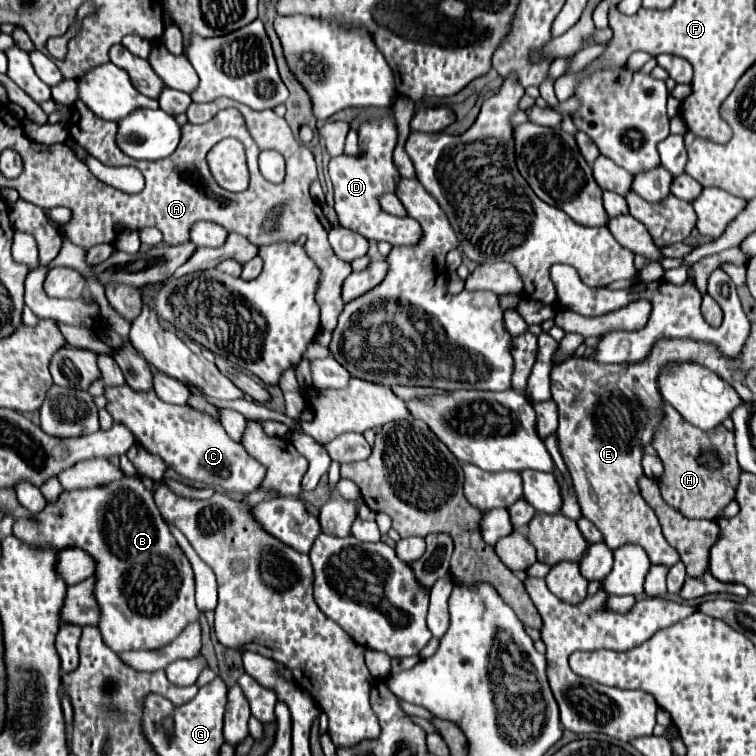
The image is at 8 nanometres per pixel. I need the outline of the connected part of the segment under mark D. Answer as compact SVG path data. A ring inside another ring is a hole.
M389 108L389 114L373 118L373 120L365 120L361 124L361 128L359 128L359 148L361 148L361 152L357 156L331 158L329 176L331 176L333 188L335 188L335 212L339 216L339 224L341 226L363 234L367 240L375 240L375 242L385 240L385 242L389 242L393 246L413 246L413 242L421 240L421 226L417 224L417 220L391 216L385 210L381 210L381 204L379 204L381 194L397 192L397 186L401 182L399 168L393 162L393 150L397 146L397 140L399 140L399 128L397 128L397 120L395 120L395 112L393 112L393 108Z

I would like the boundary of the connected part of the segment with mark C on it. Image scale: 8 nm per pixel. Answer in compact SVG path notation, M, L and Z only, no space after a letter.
M127 384L107 386L105 398L105 408L113 416L113 422L121 422L125 428L129 428L139 446L159 456L165 462L165 466L175 470L181 478L239 494L253 492L263 480L265 468L249 456L243 444L233 442L227 436L217 418L209 418L209 414L201 414L191 406L175 406L161 402L161 398L153 394L153 390L137 392Z

